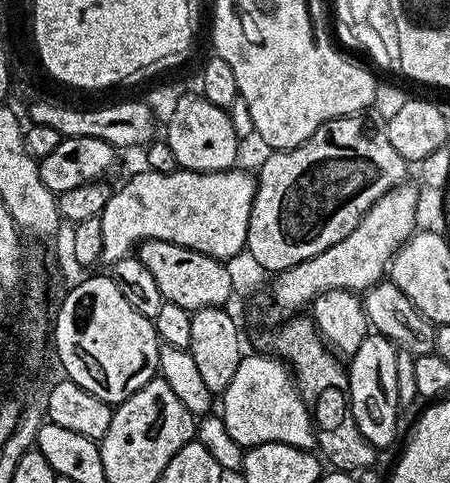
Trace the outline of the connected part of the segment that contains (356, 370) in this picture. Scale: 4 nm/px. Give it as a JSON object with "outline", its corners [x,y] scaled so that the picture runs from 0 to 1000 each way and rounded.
{"outline":[[[820,692],[771,754],[776,847],[798,882],[798,899],[807,899],[807,907],[840,932],[853,932],[882,903],[882,845],[893,843],[882,723],[884,714],[858,696]]]}

